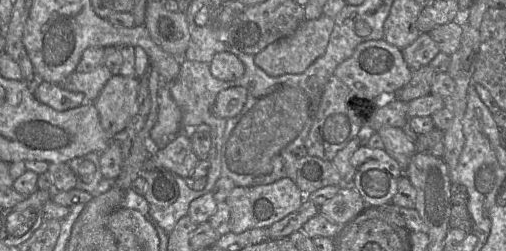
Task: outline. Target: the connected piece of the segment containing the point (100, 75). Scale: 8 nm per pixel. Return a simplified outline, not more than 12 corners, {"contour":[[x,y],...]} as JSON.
{"contour":[[101,65],[74,71],[60,85],[94,102],[112,76]]}

